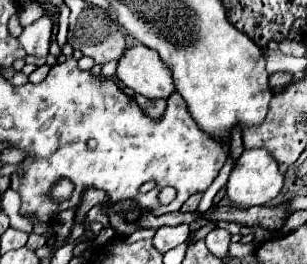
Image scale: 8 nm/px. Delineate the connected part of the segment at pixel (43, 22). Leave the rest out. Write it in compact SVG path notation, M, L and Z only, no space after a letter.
M43 16L41 20L37 20L37 24L31 24L23 30L19 42L29 56L45 58L51 46L51 32L53 32L53 22L47 16Z

